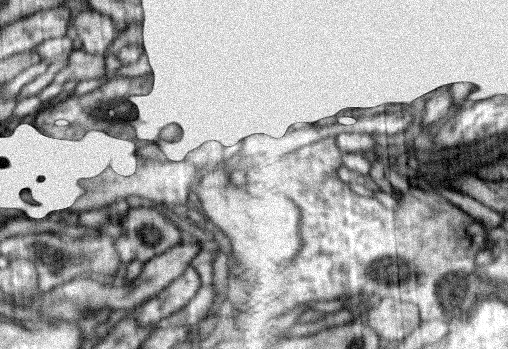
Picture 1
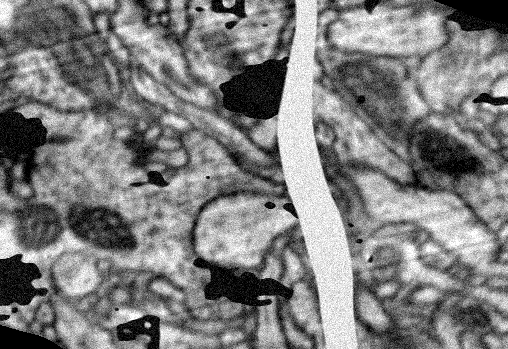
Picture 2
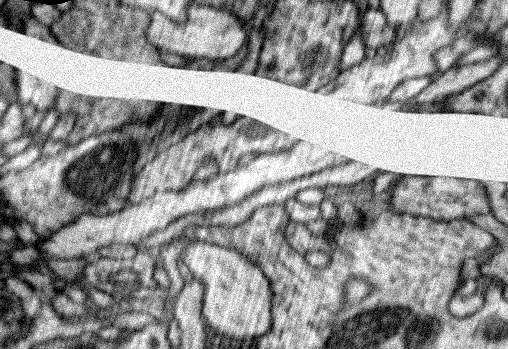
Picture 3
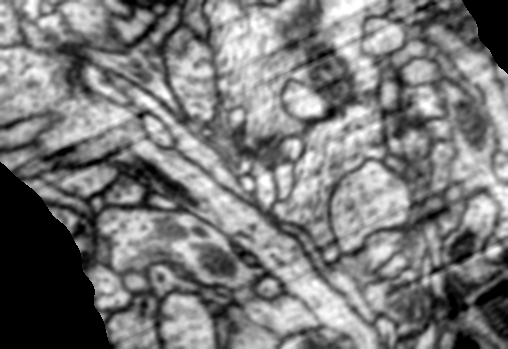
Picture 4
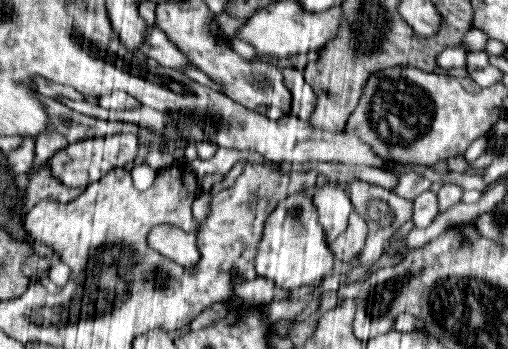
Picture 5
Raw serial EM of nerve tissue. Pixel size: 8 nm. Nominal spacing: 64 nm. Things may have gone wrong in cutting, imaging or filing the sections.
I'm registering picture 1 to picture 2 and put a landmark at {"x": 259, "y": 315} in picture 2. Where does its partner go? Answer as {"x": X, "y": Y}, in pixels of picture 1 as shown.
{"x": 217, "y": 316}

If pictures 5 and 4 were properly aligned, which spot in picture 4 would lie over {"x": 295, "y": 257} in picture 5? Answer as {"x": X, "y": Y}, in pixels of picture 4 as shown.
{"x": 385, "y": 200}

